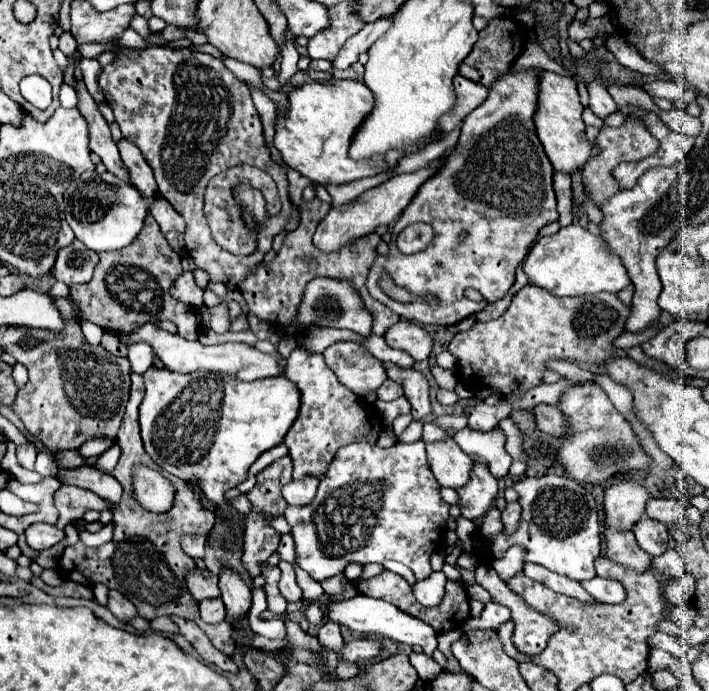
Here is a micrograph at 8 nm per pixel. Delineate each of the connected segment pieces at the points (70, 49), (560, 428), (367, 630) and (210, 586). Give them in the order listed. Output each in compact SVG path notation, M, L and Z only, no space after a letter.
M64 32L64 34L60 34L60 46L58 46L66 56L70 56L70 58L74 58L74 50L78 48L78 44L76 44L76 40L72 38L72 34L70 32Z
M538 404L532 408L532 414L534 414L534 420L536 420L536 426L552 436L552 438L558 438L558 434L564 434L566 428L564 428L564 418L560 416L560 410L558 406L550 406L550 404Z
M358 594L350 600L336 600L336 602L328 602L328 612L330 612L330 620L338 622L362 636L384 636L408 646L420 646L424 650L426 656L430 656L436 646L438 646L438 632L434 632L434 628L406 612L402 612L400 608L384 602L384 600L376 600L376 598L368 598L364 594Z
M194 568L192 572L188 572L188 590L192 592L192 598L198 602L204 598L218 598L220 596L216 576L210 574L208 570L202 570L202 568Z

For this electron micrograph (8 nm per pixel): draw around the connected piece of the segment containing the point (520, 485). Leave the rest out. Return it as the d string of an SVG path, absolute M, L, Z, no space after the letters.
M540 476L522 478L516 482L518 502L522 506L522 516L516 532L498 532L486 542L490 560L502 558L510 546L524 548L524 562L540 564L560 576L584 582L596 576L594 560L600 556L600 524L596 514L596 502L588 486L568 478L568 476Z

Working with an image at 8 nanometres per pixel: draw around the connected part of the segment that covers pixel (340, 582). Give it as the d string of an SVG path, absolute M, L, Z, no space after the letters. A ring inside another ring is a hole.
M338 574L338 576L330 578L330 580L324 580L324 582L322 582L322 588L324 588L326 594L338 594L338 592L342 592L342 588L344 588L346 582L348 582L348 580L344 578L344 574Z

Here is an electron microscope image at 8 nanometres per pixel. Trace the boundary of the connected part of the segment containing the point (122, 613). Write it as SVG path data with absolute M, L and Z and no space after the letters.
M110 590L110 592L108 592L108 604L106 604L106 608L108 608L118 620L122 620L122 622L126 622L126 620L130 620L132 616L136 616L134 604L132 604L126 596L122 596L120 592L116 592L116 590Z

